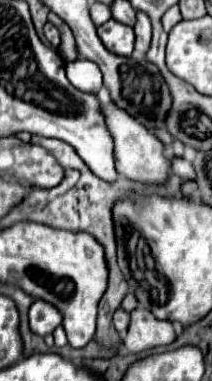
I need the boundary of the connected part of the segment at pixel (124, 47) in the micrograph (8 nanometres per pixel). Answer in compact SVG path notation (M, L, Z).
M111 18L97 28L97 34L99 34L101 42L105 44L105 48L111 50L113 54L131 56L133 42L135 42L135 34L133 34L131 26L125 26Z

